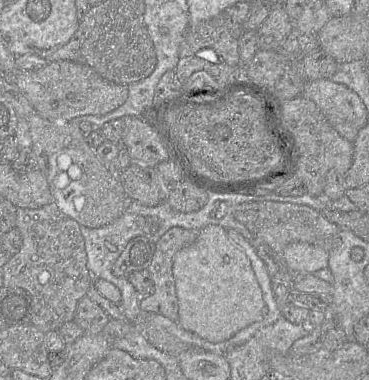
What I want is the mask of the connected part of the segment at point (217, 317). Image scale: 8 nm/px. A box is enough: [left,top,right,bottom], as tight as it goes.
[172,225,267,343]

